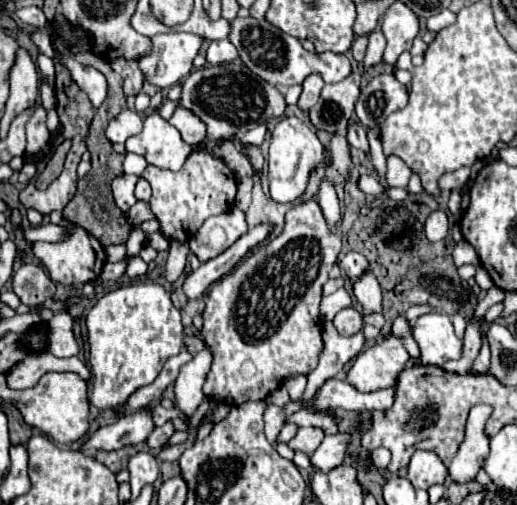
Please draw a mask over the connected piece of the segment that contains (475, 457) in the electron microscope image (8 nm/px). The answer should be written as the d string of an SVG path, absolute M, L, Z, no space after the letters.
M475 405L469 413L465 441L449 465L449 475L459 485L473 481L489 455L489 437L483 429L491 411L493 409L489 405Z

